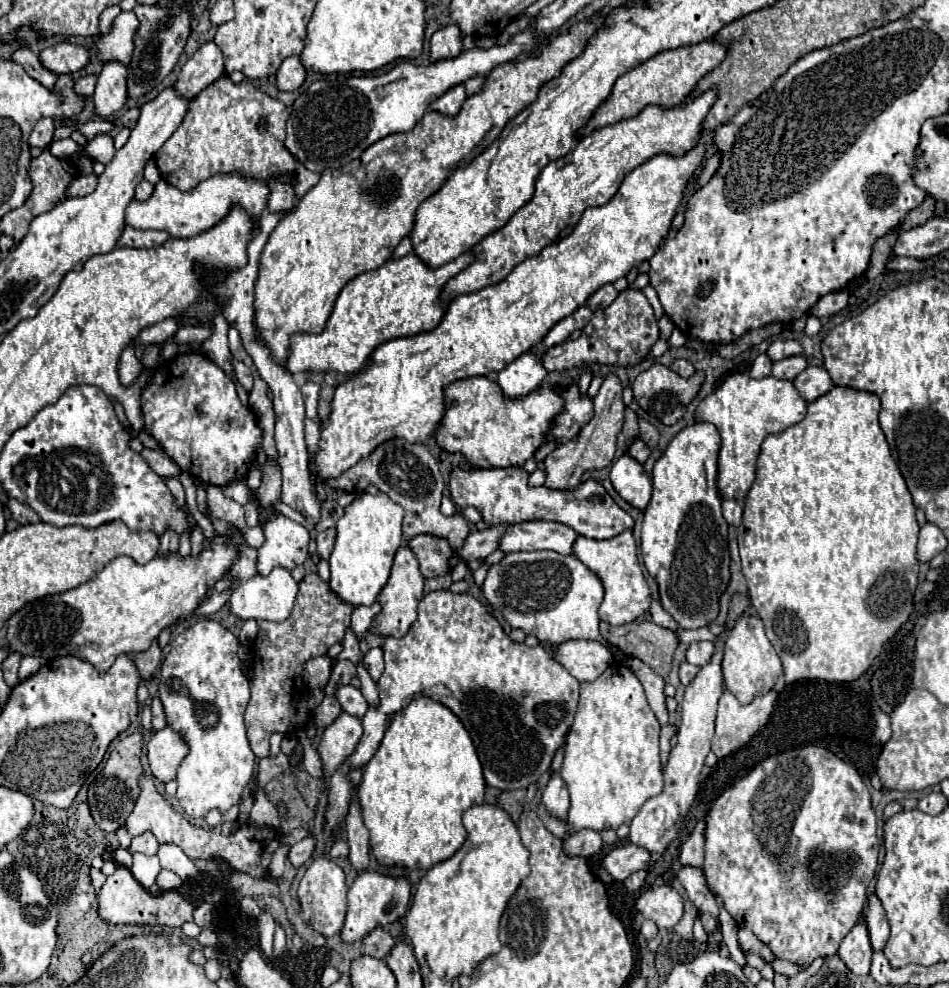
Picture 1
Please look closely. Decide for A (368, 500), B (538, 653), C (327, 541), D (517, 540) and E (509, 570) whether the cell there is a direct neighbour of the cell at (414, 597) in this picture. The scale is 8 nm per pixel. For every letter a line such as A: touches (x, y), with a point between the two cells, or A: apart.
A: touches (390, 571)
B: touches (412, 622)
C: apart
D: apart
E: apart

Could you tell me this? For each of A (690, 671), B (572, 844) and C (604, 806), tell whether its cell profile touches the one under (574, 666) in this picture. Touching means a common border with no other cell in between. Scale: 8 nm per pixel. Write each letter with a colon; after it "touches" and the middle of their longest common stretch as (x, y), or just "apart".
A: apart
B: apart
C: touches (599, 675)

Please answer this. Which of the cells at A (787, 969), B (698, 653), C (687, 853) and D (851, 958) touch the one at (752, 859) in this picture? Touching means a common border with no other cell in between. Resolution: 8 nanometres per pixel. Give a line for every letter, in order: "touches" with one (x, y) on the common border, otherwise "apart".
A: touches (790, 961)
B: apart
C: touches (704, 842)
D: touches (848, 932)

